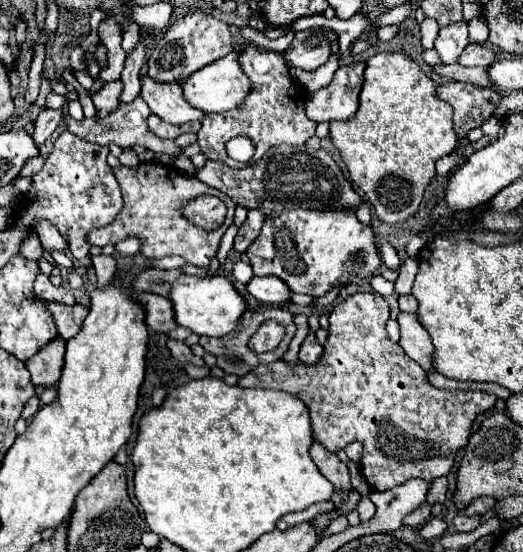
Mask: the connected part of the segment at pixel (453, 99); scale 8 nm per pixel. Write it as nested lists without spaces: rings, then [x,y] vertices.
[[[449,81],[437,89],[439,97],[453,107],[455,133],[467,137],[473,127],[481,127],[499,107],[501,93],[493,89],[481,89],[471,83]]]

